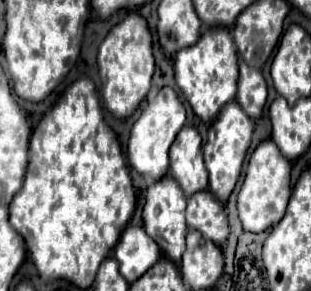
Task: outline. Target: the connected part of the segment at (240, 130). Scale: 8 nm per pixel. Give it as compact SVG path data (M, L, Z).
M229 102L229 106L225 106L225 110L221 110L221 118L217 118L217 122L211 122L211 126L209 126L209 138L203 146L205 166L209 170L209 188L207 190L223 204L227 204L229 194L233 192L233 188L241 176L241 168L243 168L247 148L251 144L253 128L255 128L255 122L241 110L241 106L237 106L237 102Z

